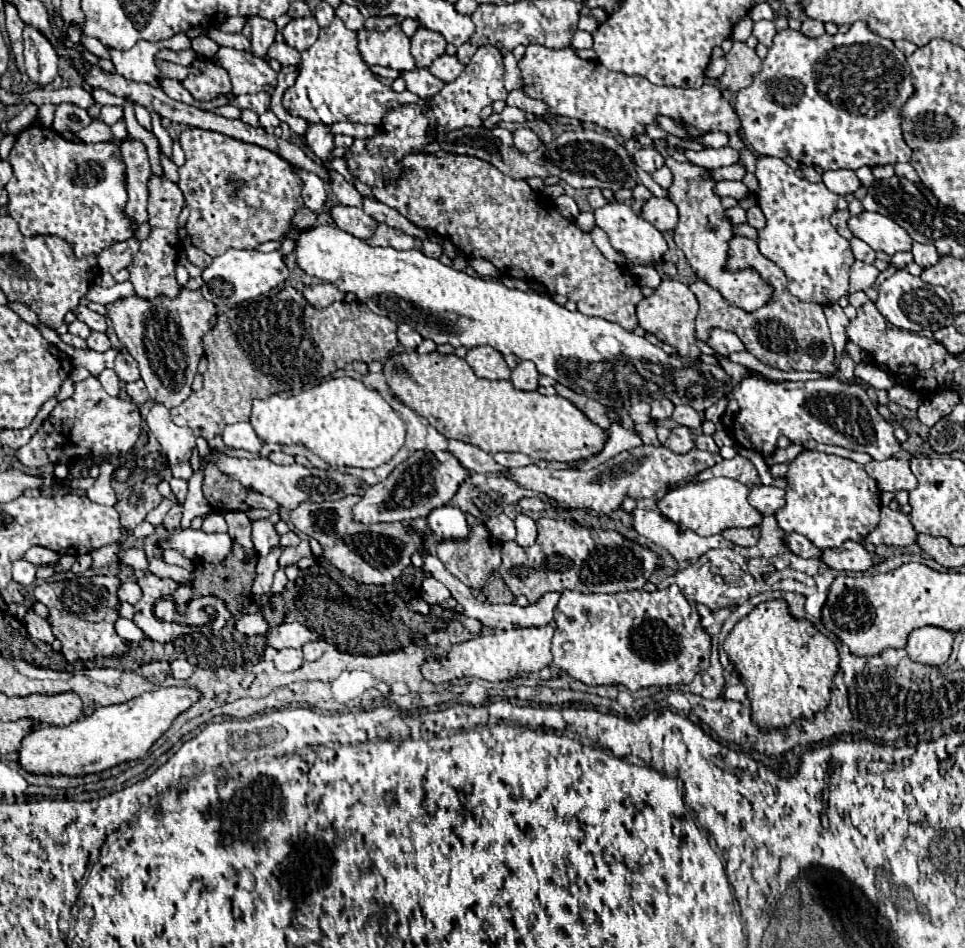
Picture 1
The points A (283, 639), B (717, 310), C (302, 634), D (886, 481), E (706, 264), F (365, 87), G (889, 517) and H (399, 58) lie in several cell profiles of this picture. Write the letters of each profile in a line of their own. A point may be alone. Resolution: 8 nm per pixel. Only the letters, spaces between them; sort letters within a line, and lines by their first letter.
A C
B
D
E
F
G
H

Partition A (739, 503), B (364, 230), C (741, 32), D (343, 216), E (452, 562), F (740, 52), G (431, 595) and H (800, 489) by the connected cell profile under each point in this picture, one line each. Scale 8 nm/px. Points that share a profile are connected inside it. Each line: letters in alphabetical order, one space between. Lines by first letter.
A
B D
C
E
F
G
H

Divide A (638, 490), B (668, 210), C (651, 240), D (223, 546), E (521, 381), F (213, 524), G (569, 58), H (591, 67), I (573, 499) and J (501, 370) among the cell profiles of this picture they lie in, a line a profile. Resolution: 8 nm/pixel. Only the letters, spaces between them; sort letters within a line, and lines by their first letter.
A I
B
C
D
E
F
G H
J

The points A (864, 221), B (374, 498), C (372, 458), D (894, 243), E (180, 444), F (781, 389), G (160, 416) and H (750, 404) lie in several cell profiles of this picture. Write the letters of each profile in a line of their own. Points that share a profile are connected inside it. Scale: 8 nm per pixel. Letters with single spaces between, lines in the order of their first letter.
A D
B
C
E G
F H

